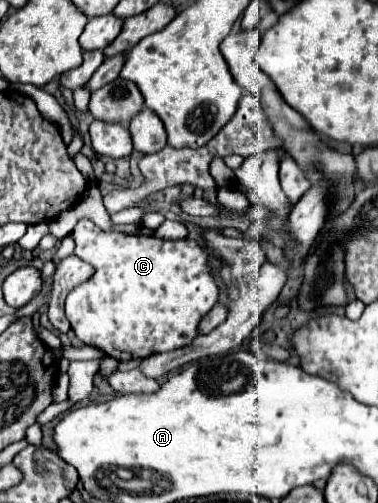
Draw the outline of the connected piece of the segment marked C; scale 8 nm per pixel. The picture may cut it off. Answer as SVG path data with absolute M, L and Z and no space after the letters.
M79 220L73 236L77 244L75 254L95 268L95 274L73 288L65 300L65 314L83 344L95 346L123 362L183 348L199 336L199 322L217 304L219 286L211 274L209 252L197 240L163 240L143 234L103 232L89 220Z

